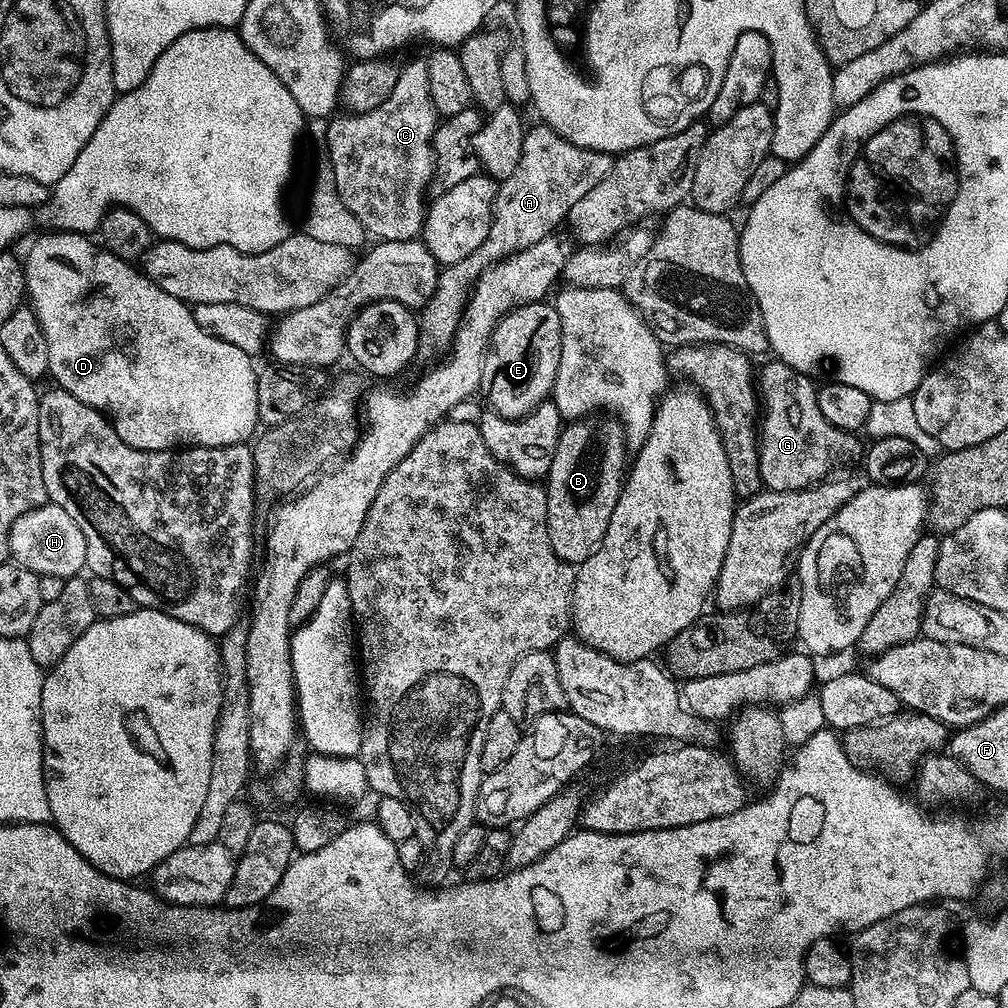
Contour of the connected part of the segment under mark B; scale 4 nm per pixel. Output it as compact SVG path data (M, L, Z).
M593 414L571 421L561 431L554 462L546 477L548 489L548 533L554 554L578 566L602 542L610 514L626 479L624 428L611 414Z

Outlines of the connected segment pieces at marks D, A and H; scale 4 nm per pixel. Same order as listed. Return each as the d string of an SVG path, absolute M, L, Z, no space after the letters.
M51 231L44 238L33 242L28 257L23 257L24 277L26 278L27 303L32 313L38 318L42 326L42 334L46 334L46 350L50 350L50 366L48 371L51 379L59 387L65 388L78 402L90 406L96 412L103 412L112 421L112 428L126 442L126 446L134 446L134 450L147 452L170 452L185 448L221 448L231 444L243 444L253 439L252 431L258 428L260 415L258 414L258 375L257 365L252 365L253 357L249 353L238 350L230 342L212 336L194 318L192 308L183 300L166 294L166 290L159 288L154 281L144 275L135 263L123 260L113 252L102 250L95 239L78 232Z
M536 122L533 128L531 125L524 133L522 158L518 162L518 167L514 169L514 174L510 174L510 178L499 181L496 189L496 202L492 205L492 225L490 234L486 234L486 242L482 242L482 246L478 246L478 250L474 250L474 254L462 258L462 262L447 265L441 271L436 292L419 313L418 320L422 325L420 348L424 350L426 348L447 349L453 338L456 337L460 320L464 316L464 305L467 304L468 297L482 273L496 261L504 260L518 250L526 250L526 246L534 246L534 242L553 235L559 229L556 227L567 221L568 211L572 209L574 202L578 202L578 198L586 198L587 192L594 190L594 186L598 186L598 182L602 182L602 178L606 178L606 174L610 174L613 163L613 157L609 153L574 146L574 142L566 142L566 138L562 138L546 123Z
M51 502L17 518L8 531L8 551L15 563L35 572L39 577L78 576L85 571L88 562L86 538L82 538L82 530L78 530L74 518L70 518L70 514L62 510L62 506Z

